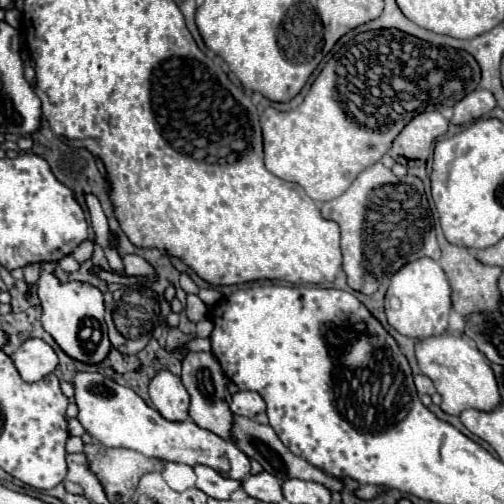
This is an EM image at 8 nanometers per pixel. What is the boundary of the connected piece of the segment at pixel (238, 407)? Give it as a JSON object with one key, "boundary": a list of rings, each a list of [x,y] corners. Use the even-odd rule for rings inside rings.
{"boundary":[[[240,391],[240,393],[232,395],[230,409],[234,415],[244,415],[244,417],[252,419],[256,413],[266,411],[266,401],[254,391]]]}

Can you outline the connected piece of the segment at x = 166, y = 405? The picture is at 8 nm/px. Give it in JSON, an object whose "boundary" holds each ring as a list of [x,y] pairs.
{"boundary":[[[160,371],[150,383],[150,399],[158,413],[168,421],[186,421],[190,395],[182,385],[182,379],[170,371]]]}

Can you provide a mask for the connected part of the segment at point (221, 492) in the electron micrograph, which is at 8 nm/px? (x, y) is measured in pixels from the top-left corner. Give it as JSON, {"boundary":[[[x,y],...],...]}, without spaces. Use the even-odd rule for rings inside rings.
{"boundary":[[[196,465],[194,471],[198,477],[196,487],[214,499],[230,499],[230,495],[242,487],[240,481],[226,479],[226,477],[218,475],[218,471],[214,471],[206,465]]]}

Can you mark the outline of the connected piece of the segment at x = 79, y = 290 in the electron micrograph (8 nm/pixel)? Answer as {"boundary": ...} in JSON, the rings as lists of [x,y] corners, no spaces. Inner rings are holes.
{"boundary":[[[44,263],[38,279],[42,325],[70,357],[96,365],[108,355],[112,347],[104,323],[104,295],[98,287],[90,283],[80,283],[80,281],[60,283],[54,275],[54,267],[56,267],[54,263]]]}

